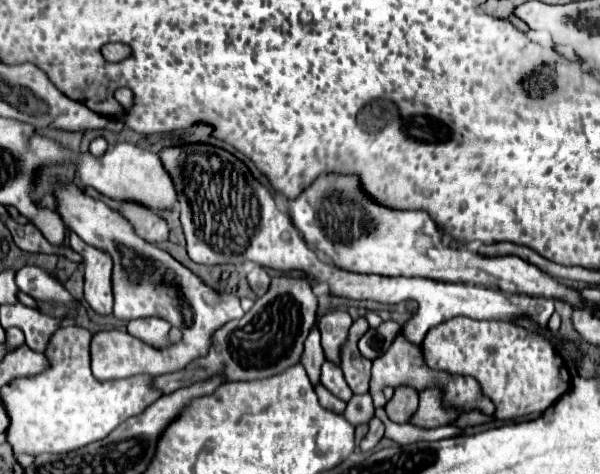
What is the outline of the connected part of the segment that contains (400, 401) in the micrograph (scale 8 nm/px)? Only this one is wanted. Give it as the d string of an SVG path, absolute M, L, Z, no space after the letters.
M398 386L392 400L386 404L386 414L392 422L404 424L418 408L418 390L410 386Z

